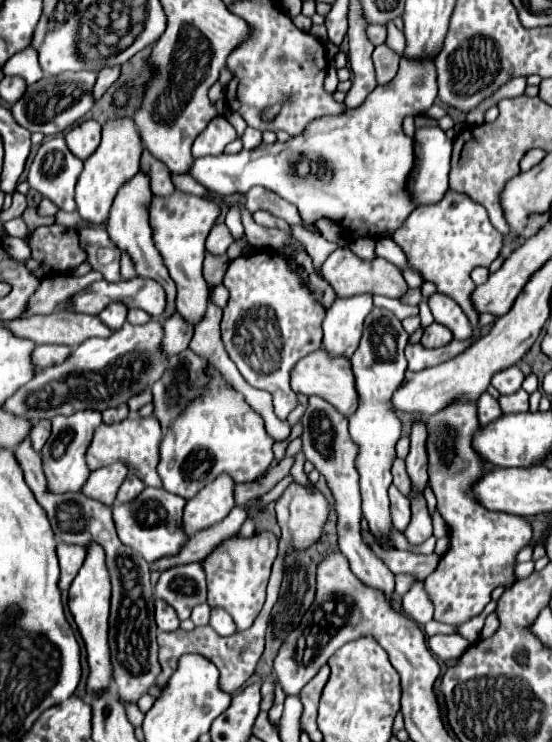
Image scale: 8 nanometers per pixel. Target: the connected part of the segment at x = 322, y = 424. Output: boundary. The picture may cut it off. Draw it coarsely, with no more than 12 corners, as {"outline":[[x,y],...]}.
{"outline":[[320,397],[302,417],[302,451],[334,497],[352,573],[390,599],[392,571],[362,537],[356,443]]}

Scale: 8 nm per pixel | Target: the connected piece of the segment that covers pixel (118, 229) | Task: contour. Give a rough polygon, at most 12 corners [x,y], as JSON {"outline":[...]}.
{"outline":[[150,177],[118,191],[108,233],[140,277],[164,287],[164,317],[176,311],[176,285],[152,243]]}

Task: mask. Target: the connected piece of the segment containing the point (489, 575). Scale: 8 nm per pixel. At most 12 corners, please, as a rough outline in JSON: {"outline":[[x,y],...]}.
{"outline":[[474,403],[426,417],[430,487],[452,543],[424,579],[462,625],[514,583],[522,517],[468,497],[484,473]]}

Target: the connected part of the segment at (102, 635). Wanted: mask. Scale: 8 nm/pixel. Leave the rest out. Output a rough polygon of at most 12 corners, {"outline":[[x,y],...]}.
{"outline":[[92,543],[68,597],[86,643],[86,689],[112,681],[110,577]]}

